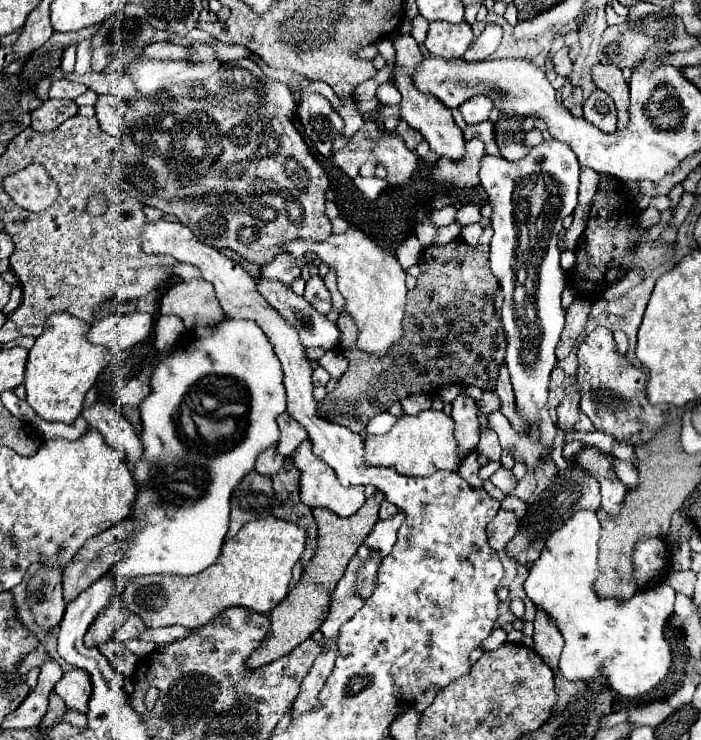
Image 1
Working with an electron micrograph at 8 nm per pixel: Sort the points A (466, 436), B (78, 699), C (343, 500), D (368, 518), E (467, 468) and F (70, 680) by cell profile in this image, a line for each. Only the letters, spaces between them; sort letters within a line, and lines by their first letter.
A
B F
C
D
E

